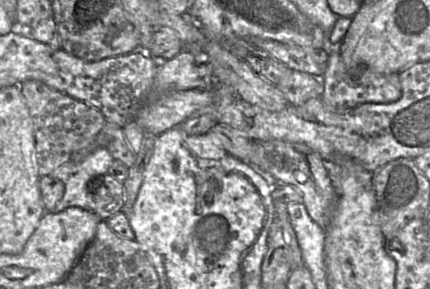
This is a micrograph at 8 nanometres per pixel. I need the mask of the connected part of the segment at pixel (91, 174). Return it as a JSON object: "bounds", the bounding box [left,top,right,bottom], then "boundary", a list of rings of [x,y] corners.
{"bounds":[52,147,114,213],"boundary":[[[97,147],[78,162],[67,162],[58,167],[52,176],[65,185],[62,199],[56,204],[52,213],[60,213],[70,207],[80,207],[95,211],[95,202],[89,191],[89,183],[108,174],[114,158],[104,147]]]}

